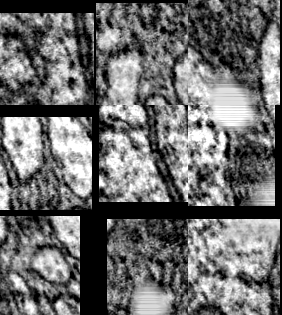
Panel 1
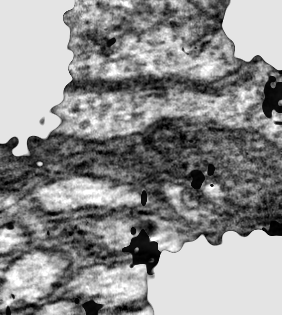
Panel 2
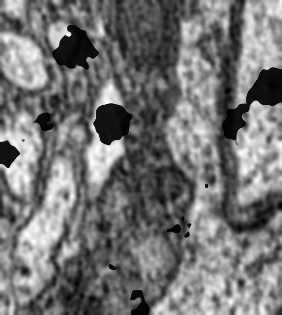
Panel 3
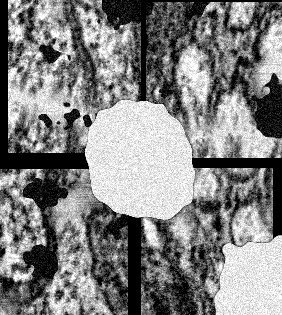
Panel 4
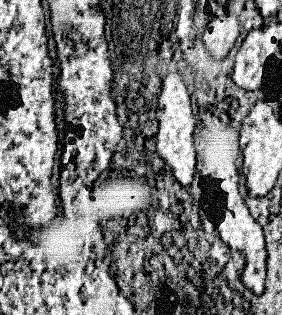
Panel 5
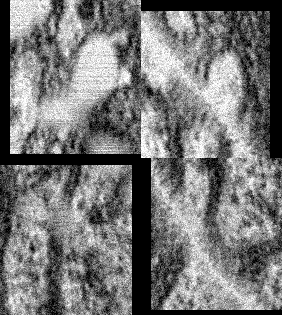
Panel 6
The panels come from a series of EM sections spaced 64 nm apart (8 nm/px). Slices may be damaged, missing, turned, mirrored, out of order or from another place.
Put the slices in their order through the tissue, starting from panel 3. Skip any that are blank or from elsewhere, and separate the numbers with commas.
3, 5, 1, 2, 6, 4

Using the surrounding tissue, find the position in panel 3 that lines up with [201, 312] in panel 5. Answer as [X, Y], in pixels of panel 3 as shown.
[80, 312]

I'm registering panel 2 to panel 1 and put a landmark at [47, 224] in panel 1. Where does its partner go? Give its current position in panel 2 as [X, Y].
[53, 245]

